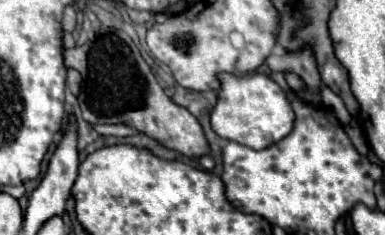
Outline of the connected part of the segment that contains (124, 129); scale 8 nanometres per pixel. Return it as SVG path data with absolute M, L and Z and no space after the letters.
M96 124L93 128L101 136L130 136L134 132L134 128L126 124Z

